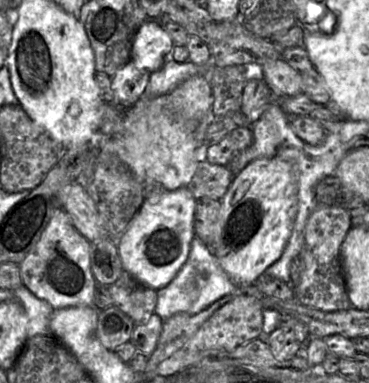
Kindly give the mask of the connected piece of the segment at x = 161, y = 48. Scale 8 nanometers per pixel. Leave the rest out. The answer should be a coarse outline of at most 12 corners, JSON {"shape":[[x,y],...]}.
{"shape":[[152,19],[137,30],[131,61],[149,73],[170,58],[170,35]]}

